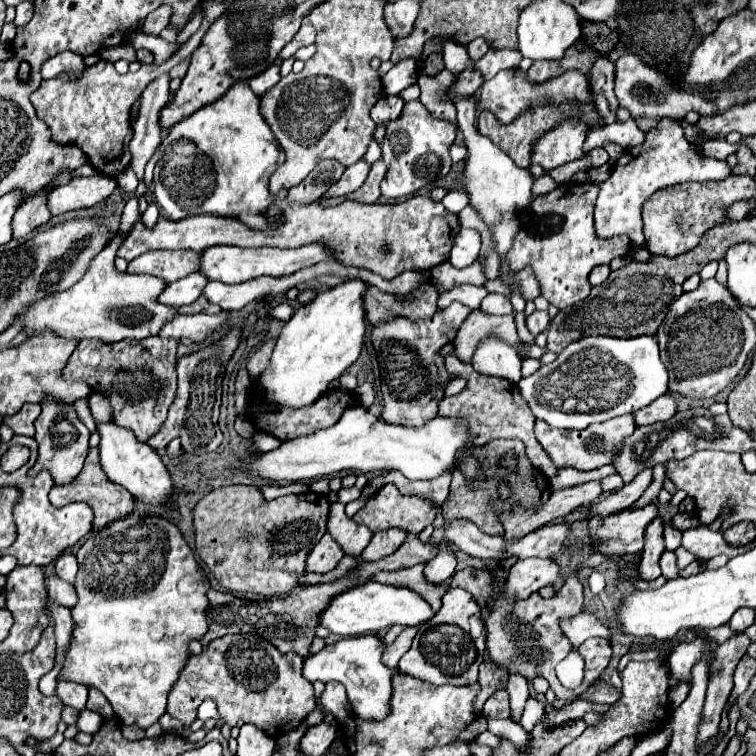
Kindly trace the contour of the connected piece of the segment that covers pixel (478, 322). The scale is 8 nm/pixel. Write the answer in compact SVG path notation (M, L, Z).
M471 310L471 314L463 320L463 324L457 330L457 336L453 340L457 358L461 362L471 364L477 346L485 338L491 338L491 336L507 342L515 350L519 350L523 346L521 338L517 336L515 320L511 314L509 316L491 316L481 310Z

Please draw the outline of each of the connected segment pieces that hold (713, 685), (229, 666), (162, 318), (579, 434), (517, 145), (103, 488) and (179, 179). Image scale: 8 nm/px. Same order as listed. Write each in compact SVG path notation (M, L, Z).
M735 634L733 638L729 638L727 642L723 642L721 646L717 646L715 650L715 658L711 664L711 678L709 678L709 688L707 688L707 698L705 698L705 706L703 706L703 720L699 724L699 744L711 740L717 734L719 728L719 720L725 708L725 702L733 690L733 672L737 662L745 656L747 646L751 644L751 640L745 634Z
M253 634L223 636L223 638L213 640L213 644L209 644L209 648L203 648L203 652L199 656L191 656L191 660L187 662L187 668L181 670L179 680L175 682L175 686L169 692L167 712L173 718L181 720L185 726L189 726L197 718L195 716L197 706L205 698L211 698L211 700L215 700L215 704L219 708L219 716L225 722L223 724L225 736L229 736L229 730L239 720L251 722L257 728L261 728L263 732L265 732L265 728L281 728L281 726L283 726L281 730L289 732L301 724L301 720L309 714L309 710L313 710L313 704L315 704L313 684L303 678L301 670L303 670L303 658L299 654L295 654L295 652L281 654L269 640L263 640L261 636L253 636Z
M129 198L123 214L121 214L121 224L115 234L115 238L107 244L105 250L101 250L95 258L93 264L89 266L89 272L69 290L49 296L45 300L39 300L21 316L25 324L25 332L29 336L43 332L43 330L53 330L63 338L97 338L103 342L119 342L123 338L135 338L143 340L149 336L157 336L159 330L171 322L179 312L175 306L167 306L159 302L159 294L167 288L167 282L157 278L157 276L147 276L147 274L119 274L113 268L115 252L119 250L123 236L133 228L133 224L139 220L141 212L137 208L137 198Z
M633 414L619 416L605 420L601 424L591 424L585 430L561 430L561 428L551 428L545 420L535 422L535 436L539 444L545 448L545 452L551 456L553 464L557 468L577 468L577 470L595 470L603 464L611 464L611 460L619 454L623 440L635 432L635 420Z
M539 106L523 116L519 116L513 124L503 126L495 116L487 116L487 112L479 114L479 132L495 146L499 146L519 168L529 166L531 156L531 142L537 140L543 132L553 128L563 114L553 106Z
M93 448L89 450L87 454L87 460L85 460L85 466L81 470L81 474L71 482L71 484L65 484L65 486L55 486L49 494L49 500L53 506L59 508L59 504L69 504L69 502L85 502L89 504L89 508L93 510L93 532L99 532L103 530L107 524L115 522L115 520L121 520L121 518L127 518L131 512L133 512L133 506L135 506L135 498L129 494L129 490L117 486L115 482L111 482L105 472L101 470L101 464L99 464L99 450Z
M237 80L219 100L199 108L185 120L171 126L161 138L159 156L161 158L155 164L153 178L155 200L167 218L183 220L193 214L217 214L237 218L255 232L271 232L273 226L281 226L283 218L271 218L267 216L267 210L277 198L286 198L288 190L282 189L278 194L271 194L269 178L285 162L286 156L279 148L267 120L261 116L261 98L253 94L249 80Z

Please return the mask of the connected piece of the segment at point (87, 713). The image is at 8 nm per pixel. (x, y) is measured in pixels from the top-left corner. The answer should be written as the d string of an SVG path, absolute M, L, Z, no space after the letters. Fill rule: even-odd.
M83 708L79 712L79 718L75 722L75 726L81 730L81 732L87 732L87 734L93 734L97 732L97 724L101 724L101 714L99 712L93 712L89 708Z

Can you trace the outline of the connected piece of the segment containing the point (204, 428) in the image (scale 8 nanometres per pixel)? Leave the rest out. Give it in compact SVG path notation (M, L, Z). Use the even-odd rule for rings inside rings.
M229 332L217 344L211 344L201 352L179 358L179 362L177 362L177 382L179 382L177 396L169 408L169 416L163 422L161 430L155 436L151 436L151 440L147 442L151 448L155 448L155 450L165 448L177 434L181 438L181 448L185 454L207 456L213 450L217 450L217 446L223 440L223 434L217 426L219 404L221 404L221 380L225 374L225 364L231 358L233 350L237 348L239 338L241 338L239 332Z

